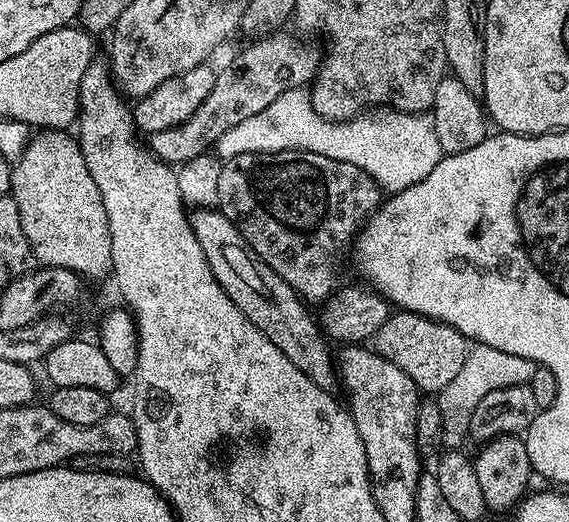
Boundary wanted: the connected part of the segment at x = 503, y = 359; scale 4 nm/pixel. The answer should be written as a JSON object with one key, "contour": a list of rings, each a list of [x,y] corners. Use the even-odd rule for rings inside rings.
{"contour":[[[474,344],[470,352],[464,358],[464,366],[456,373],[456,378],[444,386],[444,390],[437,393],[438,409],[442,415],[442,434],[445,443],[450,446],[458,446],[462,439],[470,436],[470,419],[472,410],[487,396],[491,390],[500,390],[500,386],[516,386],[517,384],[530,384],[533,381],[535,364],[528,358],[520,358],[516,354],[504,354],[504,350],[496,350],[487,344]]]}

